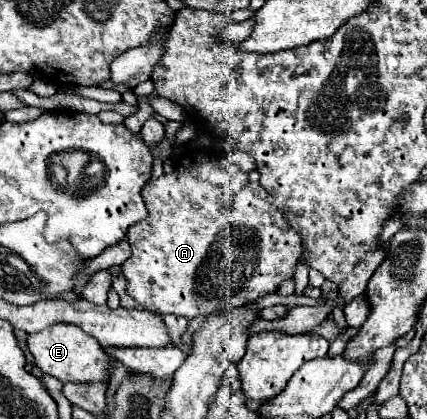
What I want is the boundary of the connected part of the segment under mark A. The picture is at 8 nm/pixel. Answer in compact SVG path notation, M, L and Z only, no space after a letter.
M207 150L181 157L170 174L150 180L142 188L148 218L128 230L132 256L122 264L126 294L144 310L196 318L226 308L246 306L278 290L284 280L294 278L294 268L304 252L298 232L286 224L286 218L270 202L268 192L248 180L248 174L226 156L208 158Z

